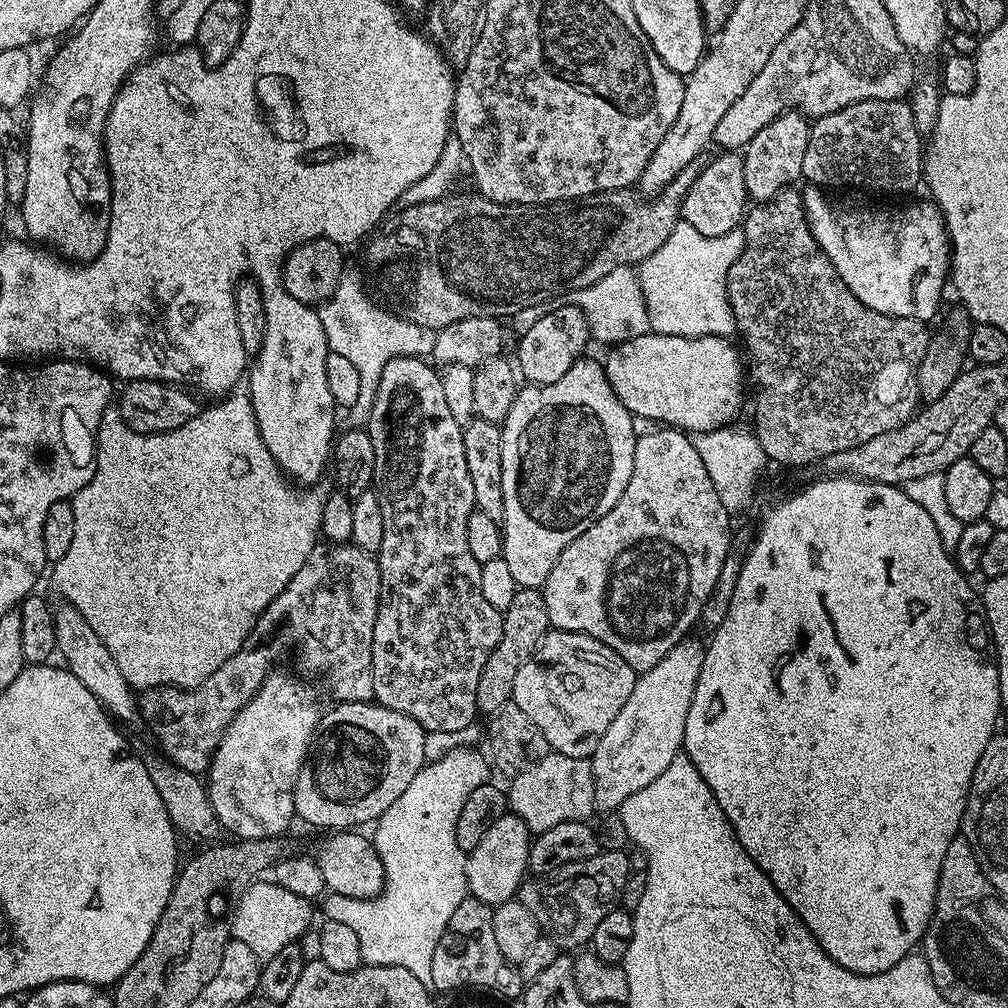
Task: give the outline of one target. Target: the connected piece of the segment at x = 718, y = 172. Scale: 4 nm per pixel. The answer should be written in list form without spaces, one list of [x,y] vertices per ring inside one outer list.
[[[724,150],[716,155],[720,156],[714,157],[709,164],[705,163],[698,178],[694,178],[682,209],[683,223],[694,226],[694,230],[698,230],[698,234],[706,234],[706,238],[718,238],[727,232],[737,231],[749,203],[743,155],[736,150]]]

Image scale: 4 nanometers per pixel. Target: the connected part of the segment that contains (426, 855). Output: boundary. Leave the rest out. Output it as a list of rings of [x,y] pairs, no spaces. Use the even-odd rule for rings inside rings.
[[[471,747],[459,748],[438,760],[425,763],[424,768],[414,776],[405,793],[389,810],[383,812],[375,823],[372,841],[376,853],[383,862],[386,887],[382,896],[374,899],[352,899],[345,895],[331,893],[323,901],[324,912],[331,923],[350,927],[358,937],[362,948],[362,962],[365,965],[402,966],[424,986],[433,989],[431,959],[434,947],[441,940],[449,920],[458,906],[468,896],[468,880],[465,878],[467,853],[458,846],[457,822],[466,798],[480,785],[489,781],[492,768],[487,757]]]

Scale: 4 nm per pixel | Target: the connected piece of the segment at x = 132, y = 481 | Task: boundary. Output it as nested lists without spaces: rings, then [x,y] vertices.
[[[233,390],[223,397],[213,408],[205,407],[197,416],[190,418],[190,422],[186,422],[182,426],[178,426],[169,432],[159,434],[145,434],[137,432],[130,425],[124,423],[124,415],[119,410],[109,410],[104,413],[104,423],[96,432],[96,472],[90,478],[90,482],[86,486],[82,486],[82,490],[78,490],[76,495],[72,497],[72,509],[74,510],[74,542],[70,542],[70,550],[66,550],[66,554],[62,554],[60,560],[55,561],[52,572],[52,584],[60,591],[60,596],[64,600],[69,600],[71,607],[78,613],[82,614],[82,618],[92,627],[94,634],[98,634],[100,641],[106,646],[106,650],[110,650],[110,654],[114,654],[114,662],[118,662],[118,670],[122,670],[122,678],[126,678],[126,682],[131,684],[136,690],[155,690],[158,688],[183,688],[189,690],[197,688],[200,684],[204,684],[208,678],[220,666],[245,647],[248,637],[252,635],[256,621],[268,609],[270,602],[279,594],[284,587],[290,582],[290,578],[294,574],[298,574],[298,570],[302,570],[302,566],[308,561],[308,556],[312,553],[315,538],[318,538],[317,529],[320,528],[320,505],[319,499],[308,496],[305,500],[296,500],[296,496],[287,488],[285,477],[279,468],[276,467],[274,458],[270,454],[270,450],[266,450],[266,442],[262,442],[262,434],[260,428],[256,424],[256,415],[252,409],[252,398],[244,390]]]

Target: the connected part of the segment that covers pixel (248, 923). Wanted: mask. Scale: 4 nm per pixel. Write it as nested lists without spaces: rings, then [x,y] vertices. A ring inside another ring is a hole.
[[[270,880],[262,881],[249,883],[244,892],[239,895],[237,899],[239,902],[234,906],[230,930],[233,939],[245,942],[246,946],[250,947],[255,956],[263,962],[278,954],[283,946],[299,941],[306,934],[311,927],[311,905],[297,895],[282,890]]]

